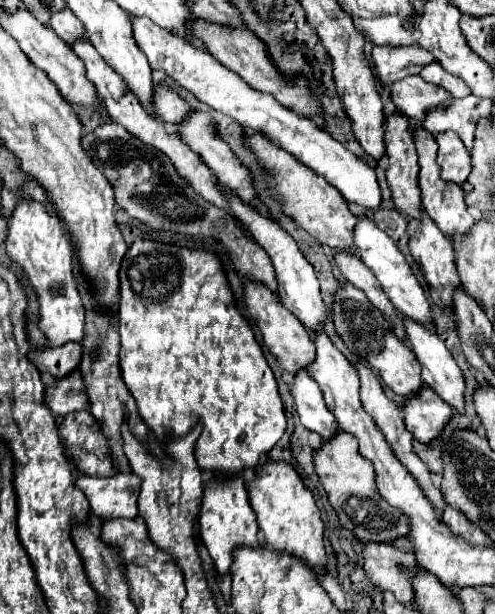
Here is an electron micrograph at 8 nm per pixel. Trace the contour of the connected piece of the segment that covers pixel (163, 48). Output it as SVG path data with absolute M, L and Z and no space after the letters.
M133 18L131 26L133 26L133 38L141 48L141 52L147 56L149 66L153 70L163 70L181 88L193 92L201 102L231 116L241 126L261 132L265 138L269 138L283 150L289 150L289 154L295 156L299 162L315 170L319 176L325 176L325 180L331 186L335 186L347 202L355 202L367 210L381 208L381 188L377 184L375 170L361 158L357 158L353 152L343 148L337 140L333 140L311 118L301 118L295 112L281 106L273 96L253 90L235 72L219 64L209 52L201 50L201 46L193 46L191 42L169 34L169 30L159 28L149 18Z

